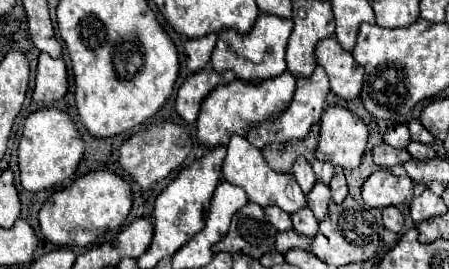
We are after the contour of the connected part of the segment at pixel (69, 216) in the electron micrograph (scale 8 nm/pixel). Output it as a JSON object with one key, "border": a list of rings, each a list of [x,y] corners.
{"border":[[[89,172],[77,178],[71,186],[57,190],[39,210],[39,224],[43,236],[67,248],[81,248],[95,242],[103,232],[117,230],[131,210],[131,188],[113,172]]]}

